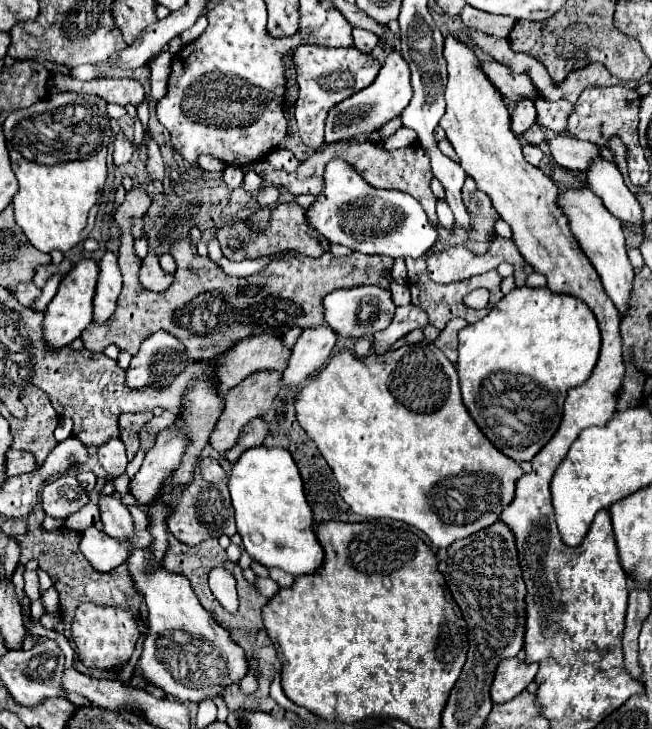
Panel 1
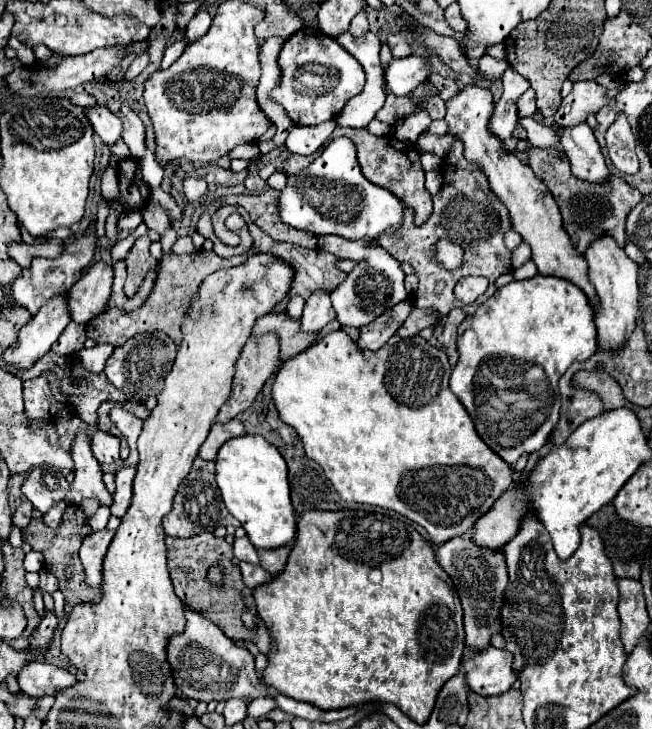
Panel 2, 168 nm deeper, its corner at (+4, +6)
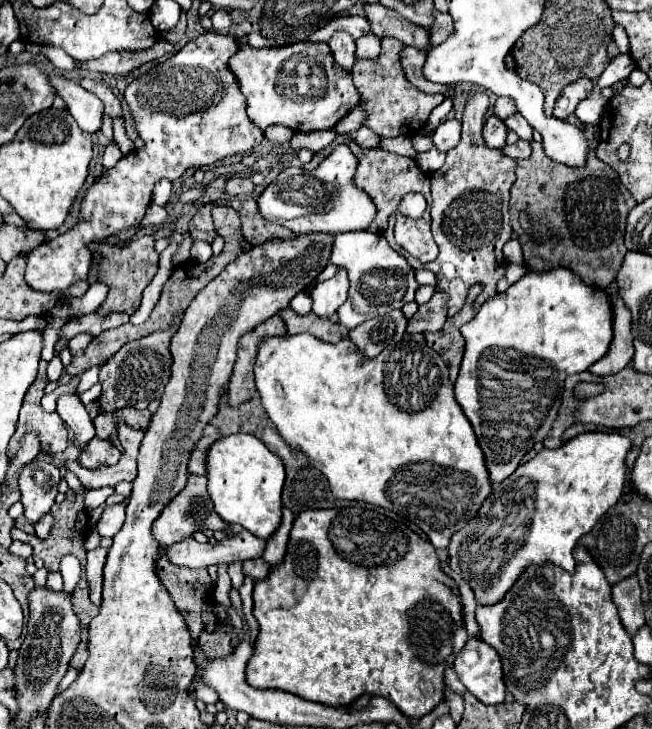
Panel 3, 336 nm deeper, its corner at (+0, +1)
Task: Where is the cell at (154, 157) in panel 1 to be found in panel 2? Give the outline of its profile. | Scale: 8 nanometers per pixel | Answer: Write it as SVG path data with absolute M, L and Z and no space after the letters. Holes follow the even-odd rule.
M109 101L109 109L123 121L123 141L129 145L129 151L135 159L143 159L145 155L145 125L137 117L137 113L123 103Z

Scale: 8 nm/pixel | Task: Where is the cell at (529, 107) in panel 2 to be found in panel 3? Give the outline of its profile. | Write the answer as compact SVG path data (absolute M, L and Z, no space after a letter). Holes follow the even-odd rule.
M497 98L495 100L495 104L493 104L493 114L497 116L497 118L507 118L509 114L515 114L517 112L517 108L513 106L513 100L511 98Z

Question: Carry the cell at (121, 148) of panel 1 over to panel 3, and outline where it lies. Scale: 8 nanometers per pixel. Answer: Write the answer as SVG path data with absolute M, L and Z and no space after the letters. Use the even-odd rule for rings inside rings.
M49 74L49 84L55 90L57 96L61 96L67 104L69 114L75 118L75 122L81 126L81 130L95 134L101 128L101 116L103 116L103 104L97 96L87 92L77 82L61 76L61 74Z

